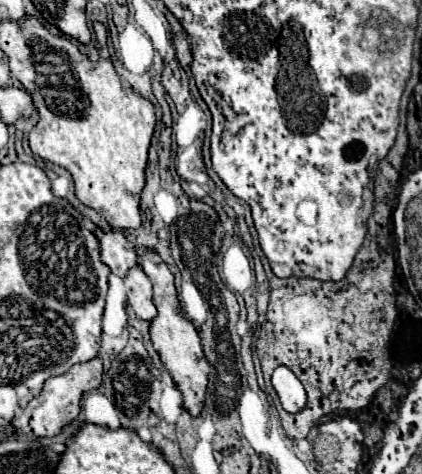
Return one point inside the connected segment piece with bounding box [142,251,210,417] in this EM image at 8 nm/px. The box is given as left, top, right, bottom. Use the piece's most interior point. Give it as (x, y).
(174, 337)

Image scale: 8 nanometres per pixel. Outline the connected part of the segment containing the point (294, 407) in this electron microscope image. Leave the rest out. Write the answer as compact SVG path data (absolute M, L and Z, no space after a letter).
M276 367L272 373L272 385L278 393L282 407L288 413L298 413L306 405L306 391L296 375L288 367Z

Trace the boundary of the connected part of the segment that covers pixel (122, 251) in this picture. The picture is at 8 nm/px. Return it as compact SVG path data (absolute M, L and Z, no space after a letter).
M108 231L98 241L102 261L110 267L114 275L124 277L130 267L138 265L138 253L134 251L132 243L128 243L122 231Z

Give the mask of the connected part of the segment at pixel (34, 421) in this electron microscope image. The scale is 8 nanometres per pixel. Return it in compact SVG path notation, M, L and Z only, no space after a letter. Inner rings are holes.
M94 357L94 361L86 361L82 365L74 365L74 369L70 369L64 375L56 375L50 377L40 395L34 397L24 411L18 413L18 417L10 423L10 427L22 431L24 435L32 435L32 437L54 437L60 433L60 429L64 425L68 425L70 421L74 421L80 413L80 397L84 391L96 389L102 383L102 359Z

